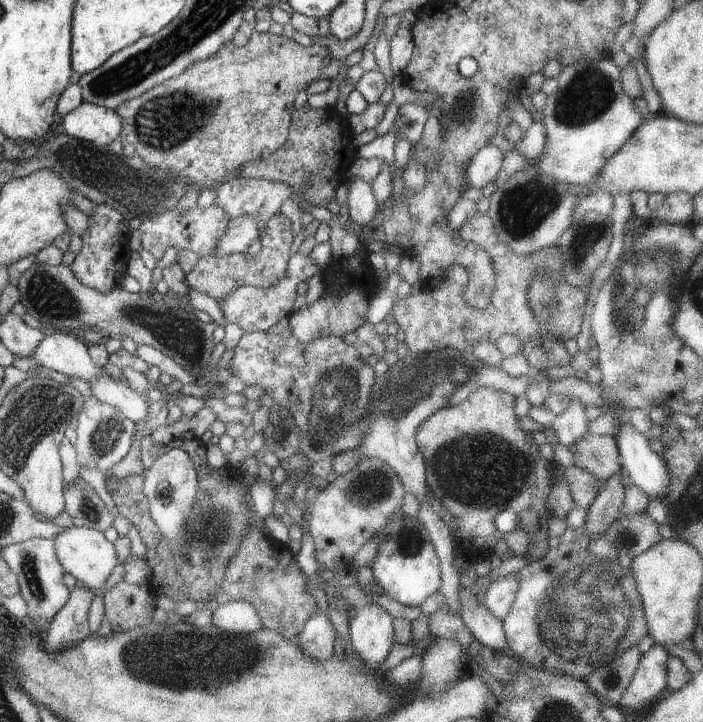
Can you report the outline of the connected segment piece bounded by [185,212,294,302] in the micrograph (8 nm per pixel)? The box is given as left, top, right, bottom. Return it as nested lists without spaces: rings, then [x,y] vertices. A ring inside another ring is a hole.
[[[282,213],[262,223],[261,228],[262,250],[256,256],[248,253],[233,253],[215,257],[214,255],[202,256],[192,266],[190,272],[186,272],[187,284],[199,293],[220,302],[230,292],[244,286],[255,288],[270,288],[278,285],[286,279],[291,258],[291,246],[293,245],[294,234],[292,234],[292,222]]]

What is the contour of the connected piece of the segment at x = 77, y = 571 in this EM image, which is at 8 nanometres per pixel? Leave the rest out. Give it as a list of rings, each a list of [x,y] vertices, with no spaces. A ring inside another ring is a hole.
[[[76,526],[62,529],[52,541],[64,571],[96,590],[104,586],[114,567],[120,564],[115,546],[107,541],[102,532],[95,529]]]

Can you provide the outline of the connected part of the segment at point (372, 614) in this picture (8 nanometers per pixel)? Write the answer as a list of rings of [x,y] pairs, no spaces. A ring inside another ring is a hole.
[[[377,604],[354,610],[349,622],[350,642],[356,655],[374,666],[381,665],[395,643],[395,620]]]

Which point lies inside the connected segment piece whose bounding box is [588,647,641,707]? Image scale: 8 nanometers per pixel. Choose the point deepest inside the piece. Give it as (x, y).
(609, 683)

